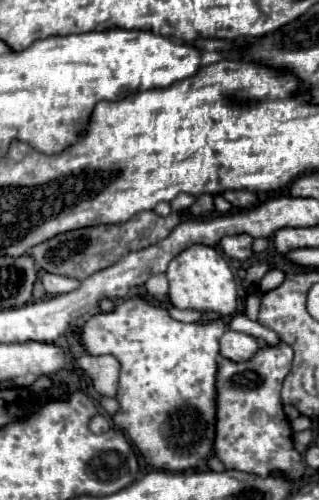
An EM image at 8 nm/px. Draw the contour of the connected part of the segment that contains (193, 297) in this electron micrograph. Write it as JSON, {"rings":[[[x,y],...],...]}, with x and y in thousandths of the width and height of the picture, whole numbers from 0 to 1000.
{"rings":[[[605,488],[561,504],[524,532],[530,600],[561,620],[636,620],[718,632],[743,620],[743,576],[737,556],[705,512],[649,488]]]}

